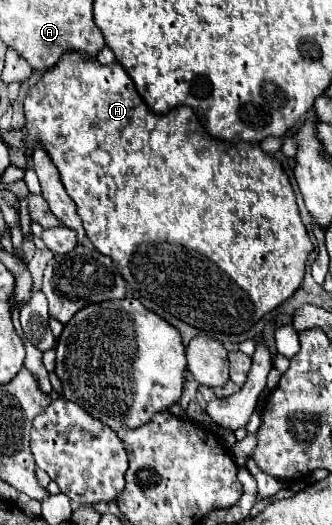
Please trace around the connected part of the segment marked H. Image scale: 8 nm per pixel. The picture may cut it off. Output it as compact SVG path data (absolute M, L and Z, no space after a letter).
M65 53L59 63L55 63L49 71L41 75L41 79L27 91L23 101L25 105L25 151L33 153L37 145L41 145L51 157L53 165L59 169L61 181L69 193L69 197L77 203L77 213L83 219L83 227L87 237L95 245L95 249L107 257L111 257L115 269L123 275L127 285L143 299L157 303L173 317L185 321L191 327L201 331L217 331L217 333L245 333L255 325L263 315L277 309L283 301L287 301L303 283L305 263L313 245L309 241L307 229L301 223L301 215L295 203L295 193L291 189L289 177L285 175L281 163L267 155L259 145L251 145L247 141L223 141L215 139L207 133L207 129L197 121L197 115L191 107L175 107L165 115L157 115L149 111L149 107L139 97L131 77L119 63L101 65L95 59L87 59L79 53Z

